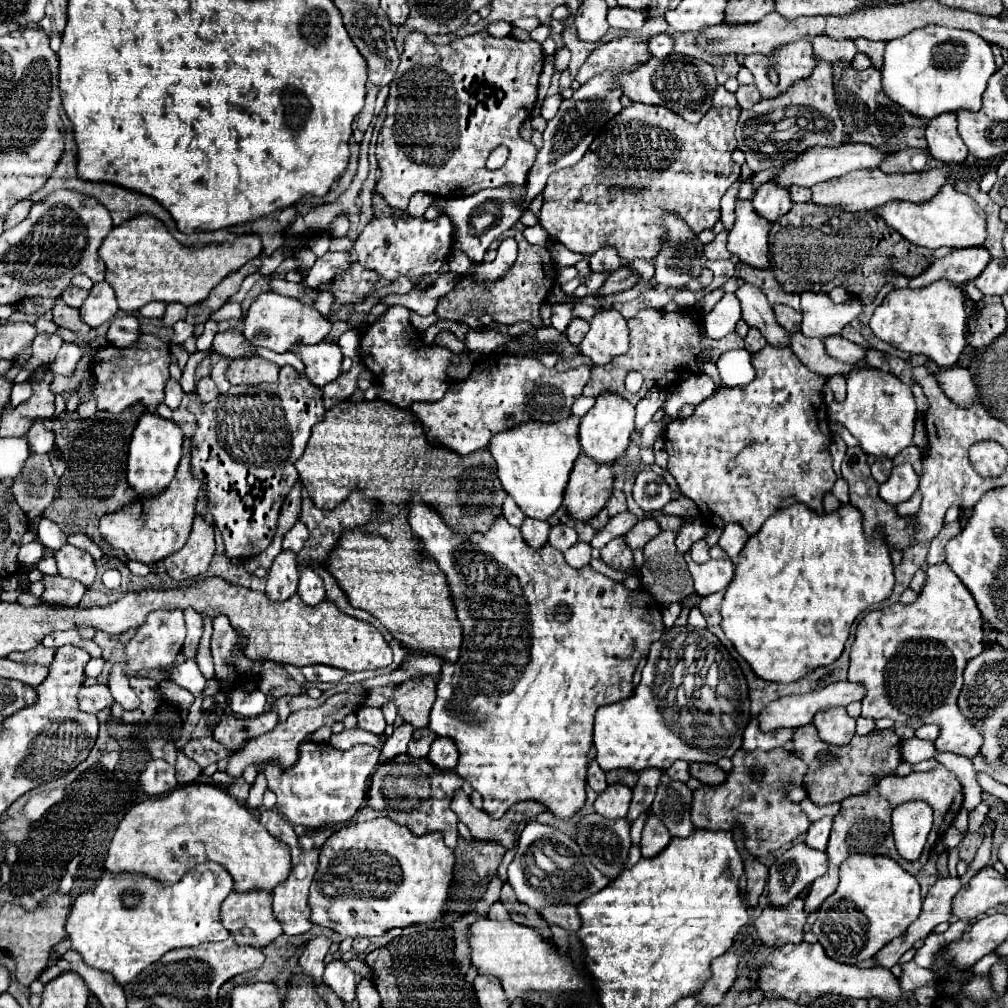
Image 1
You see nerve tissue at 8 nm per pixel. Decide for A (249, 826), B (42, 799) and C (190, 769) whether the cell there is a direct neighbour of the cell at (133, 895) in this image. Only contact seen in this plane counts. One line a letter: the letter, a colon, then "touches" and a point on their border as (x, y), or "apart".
A: touches (179, 879)
B: apart
C: apart

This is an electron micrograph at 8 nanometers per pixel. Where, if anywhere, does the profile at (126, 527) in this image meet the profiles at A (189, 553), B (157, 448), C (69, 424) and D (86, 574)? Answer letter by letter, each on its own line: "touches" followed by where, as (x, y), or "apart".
A: touches (184, 544)
B: touches (173, 477)
C: touches (117, 510)
D: apart

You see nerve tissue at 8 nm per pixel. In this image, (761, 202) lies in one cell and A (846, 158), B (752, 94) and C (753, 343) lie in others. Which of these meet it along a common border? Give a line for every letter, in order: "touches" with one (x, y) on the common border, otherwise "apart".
A: touches (777, 185)
B: apart
C: apart

